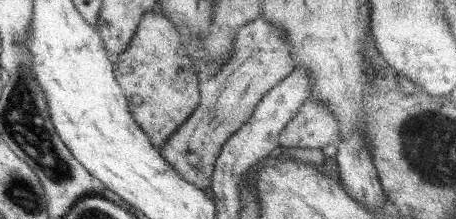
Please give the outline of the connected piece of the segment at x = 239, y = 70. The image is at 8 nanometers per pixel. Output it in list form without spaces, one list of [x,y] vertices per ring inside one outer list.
[[[262,17],[244,23],[236,33],[229,60],[213,77],[201,78],[198,87],[200,102],[196,111],[192,111],[185,123],[181,124],[177,131],[169,137],[169,141],[160,147],[163,160],[171,165],[171,168],[175,169],[175,172],[187,183],[203,190],[211,189],[214,164],[217,156],[220,155],[221,147],[229,140],[231,135],[239,131],[244,123],[247,123],[263,96],[295,69],[295,62],[292,61],[290,56],[286,31],[280,25],[273,25]]]

